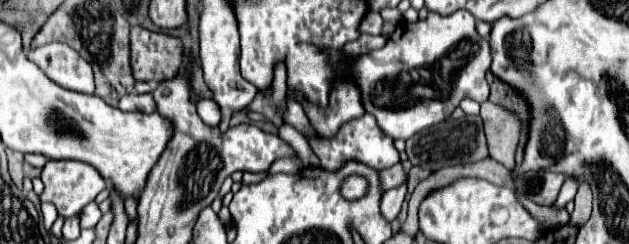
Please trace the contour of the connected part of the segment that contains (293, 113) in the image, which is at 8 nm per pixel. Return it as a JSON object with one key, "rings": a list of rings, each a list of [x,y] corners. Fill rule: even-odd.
{"rings":[[[287,97],[287,113],[283,115],[285,123],[293,125],[297,131],[301,131],[305,137],[313,137],[317,135],[317,131],[309,125],[309,119],[305,117],[305,111],[303,107],[293,99],[293,97]]]}

